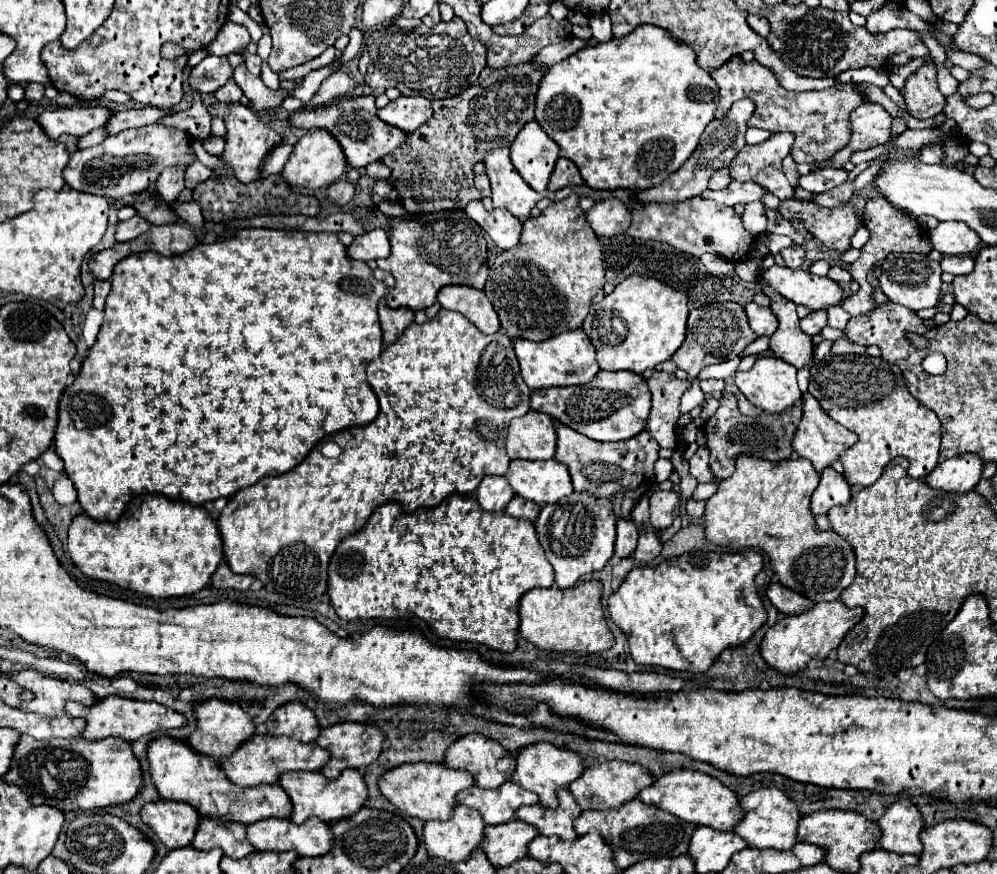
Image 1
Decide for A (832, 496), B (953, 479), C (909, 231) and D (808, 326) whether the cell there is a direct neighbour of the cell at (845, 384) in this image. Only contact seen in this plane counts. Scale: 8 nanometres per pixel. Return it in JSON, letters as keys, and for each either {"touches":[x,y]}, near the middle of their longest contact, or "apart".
{"A":{"touches":[847,481]},"B":{"touches":[932,469]},"C":"apart","D":"apart"}

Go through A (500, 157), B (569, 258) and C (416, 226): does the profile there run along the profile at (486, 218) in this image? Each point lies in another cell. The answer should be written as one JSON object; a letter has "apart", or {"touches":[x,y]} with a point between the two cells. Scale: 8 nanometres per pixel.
{"A":{"touches":[509,212]},"B":{"touches":[518,241]},"C":{"touches":[476,222]}}

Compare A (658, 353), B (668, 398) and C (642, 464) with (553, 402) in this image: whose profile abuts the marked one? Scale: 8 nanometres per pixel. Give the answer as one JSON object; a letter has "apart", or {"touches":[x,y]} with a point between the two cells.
{"A":{"touches":[621,369]},"B":{"touches":[650,403]},"C":{"touches":[596,439]}}

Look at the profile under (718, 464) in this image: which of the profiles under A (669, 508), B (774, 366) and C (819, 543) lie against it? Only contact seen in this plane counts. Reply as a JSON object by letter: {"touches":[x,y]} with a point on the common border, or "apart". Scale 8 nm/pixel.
{"A":"apart","B":{"touches":[781,410]},"C":{"touches":[755,457]}}

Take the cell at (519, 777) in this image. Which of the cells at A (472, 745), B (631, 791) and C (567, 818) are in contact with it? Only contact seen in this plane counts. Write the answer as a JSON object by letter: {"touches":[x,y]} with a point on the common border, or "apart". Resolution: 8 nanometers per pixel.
{"A":{"touches":[514,767]},"B":{"touches":[576,777]},"C":{"touches":[556,799]}}

